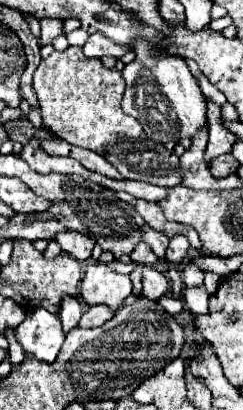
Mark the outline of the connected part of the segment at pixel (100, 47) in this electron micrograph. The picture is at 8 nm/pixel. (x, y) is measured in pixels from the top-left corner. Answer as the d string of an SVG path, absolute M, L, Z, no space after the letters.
M94 33L88 37L86 45L82 47L84 49L84 55L88 57L104 57L104 55L112 55L112 57L122 57L124 53L130 51L128 45L120 45L120 43L112 43L106 35L100 35L100 33Z

